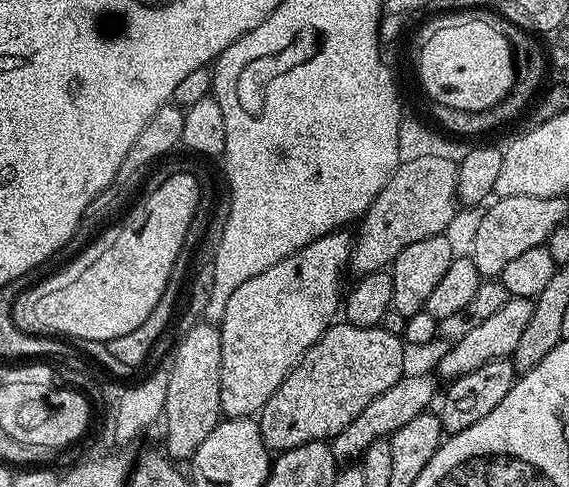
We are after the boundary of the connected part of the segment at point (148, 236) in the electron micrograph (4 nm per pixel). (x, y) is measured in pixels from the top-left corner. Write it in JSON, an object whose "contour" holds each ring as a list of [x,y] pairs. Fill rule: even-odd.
{"contour":[[[176,172],[168,176],[141,204],[132,208],[132,213],[113,230],[109,236],[104,236],[100,244],[93,246],[89,252],[84,252],[80,260],[72,264],[65,272],[52,276],[48,285],[37,282],[27,293],[28,320],[37,329],[60,338],[73,336],[76,342],[81,340],[103,340],[122,338],[122,334],[130,334],[137,326],[142,326],[143,320],[150,315],[150,310],[158,306],[163,291],[170,281],[174,262],[185,241],[186,230],[194,226],[192,220],[196,216],[196,207],[200,204],[200,184],[188,172]]]}

